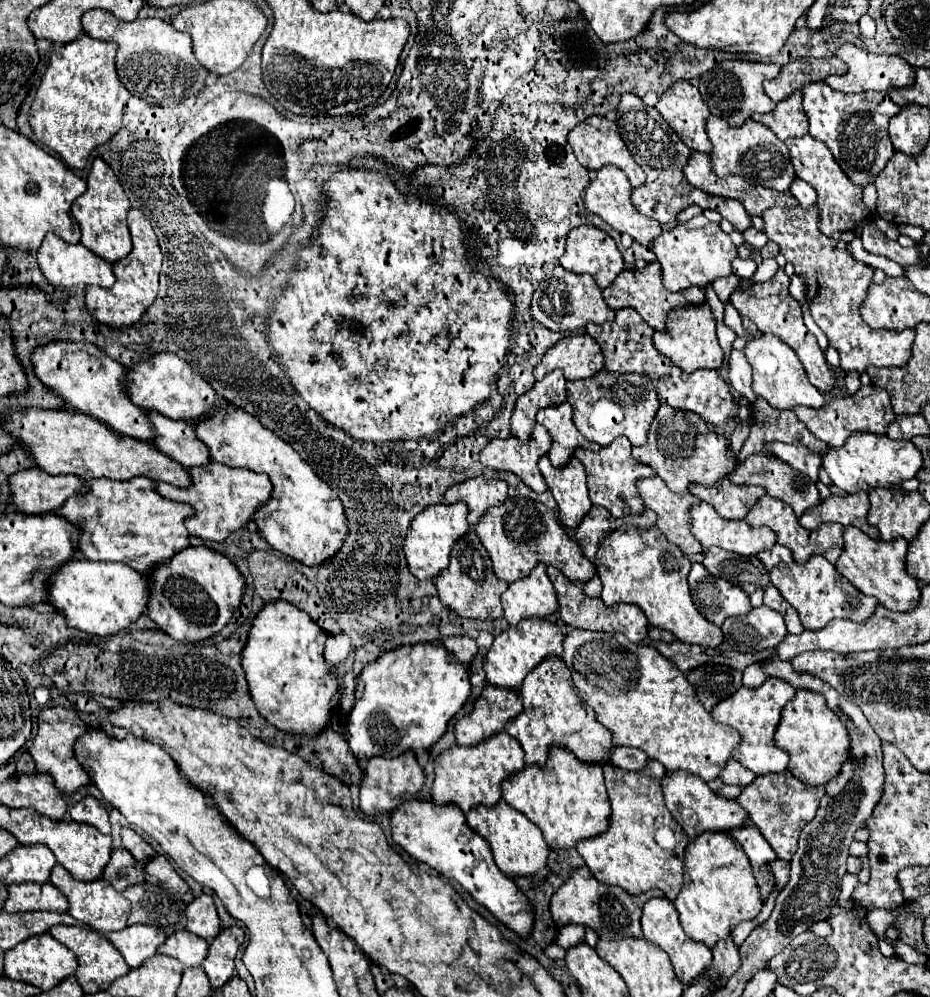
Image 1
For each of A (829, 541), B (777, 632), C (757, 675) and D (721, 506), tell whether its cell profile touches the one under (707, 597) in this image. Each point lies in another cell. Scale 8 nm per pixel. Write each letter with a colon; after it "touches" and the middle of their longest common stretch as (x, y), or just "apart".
A: apart
B: touches (737, 615)
C: apart
D: apart

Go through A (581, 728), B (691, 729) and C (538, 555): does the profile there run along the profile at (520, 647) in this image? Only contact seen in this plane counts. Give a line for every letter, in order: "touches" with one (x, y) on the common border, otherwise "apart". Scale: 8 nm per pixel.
A: touches (537, 665)
B: touches (562, 645)
C: apart

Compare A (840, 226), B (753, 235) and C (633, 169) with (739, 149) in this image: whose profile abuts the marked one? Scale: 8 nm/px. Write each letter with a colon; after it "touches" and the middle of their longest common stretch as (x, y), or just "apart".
A: touches (790, 158)
B: apart
C: apart

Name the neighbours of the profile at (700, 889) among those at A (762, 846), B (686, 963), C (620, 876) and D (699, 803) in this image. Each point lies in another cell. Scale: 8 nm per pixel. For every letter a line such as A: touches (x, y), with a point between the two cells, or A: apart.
A: touches (749, 863)
B: touches (685, 931)
C: touches (682, 870)
D: touches (708, 830)

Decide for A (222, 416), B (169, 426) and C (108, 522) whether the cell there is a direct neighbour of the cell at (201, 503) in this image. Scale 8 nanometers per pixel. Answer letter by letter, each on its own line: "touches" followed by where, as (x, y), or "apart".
A: touches (251, 471)
B: touches (199, 465)
C: touches (176, 501)

